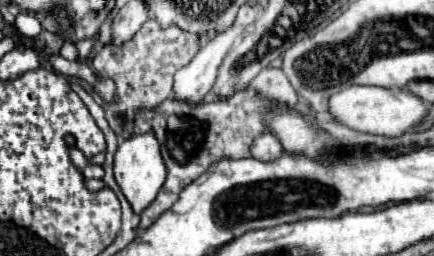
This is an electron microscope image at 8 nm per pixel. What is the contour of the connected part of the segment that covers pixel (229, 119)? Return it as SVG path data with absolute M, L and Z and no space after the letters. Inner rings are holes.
M264 68L248 86L248 90L236 92L232 98L216 98L210 94L208 102L200 102L196 106L188 106L176 100L164 100L158 108L150 108L138 112L134 116L134 124L138 132L154 130L160 142L162 158L168 168L168 176L164 186L160 188L156 200L142 210L138 230L146 230L162 212L166 212L180 196L180 192L194 182L200 174L204 174L214 162L224 158L248 158L252 142L266 132L266 116L272 104L288 104L296 106L298 94L286 74L280 68Z

